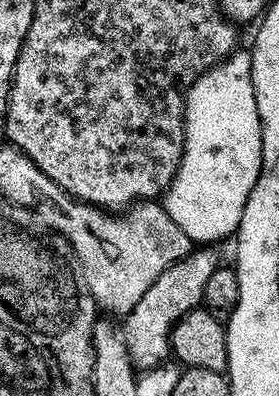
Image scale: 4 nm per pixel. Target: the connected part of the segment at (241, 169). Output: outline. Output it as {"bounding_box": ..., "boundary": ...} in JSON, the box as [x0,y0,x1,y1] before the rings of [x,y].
{"bounding_box":[161,50,263,242],"boundary":[[[236,50],[230,56],[219,61],[214,68],[208,68],[202,76],[199,76],[190,85],[187,92],[187,148],[182,153],[179,167],[175,170],[175,176],[171,183],[167,185],[161,196],[161,205],[169,214],[175,225],[188,236],[193,242],[215,242],[211,240],[223,240],[226,236],[234,237],[241,222],[241,214],[245,210],[246,200],[253,190],[254,184],[259,177],[259,171],[263,165],[263,121],[259,119],[257,110],[257,98],[255,88],[251,84],[251,57],[246,51]]]}

